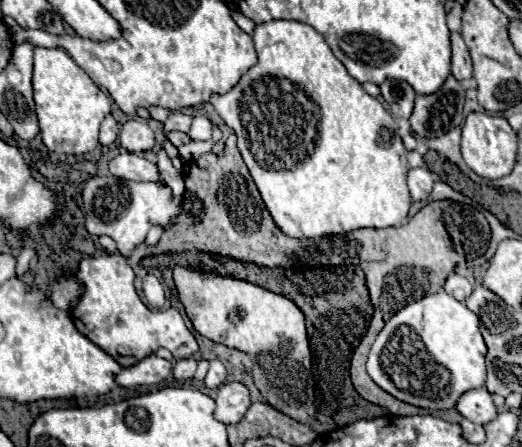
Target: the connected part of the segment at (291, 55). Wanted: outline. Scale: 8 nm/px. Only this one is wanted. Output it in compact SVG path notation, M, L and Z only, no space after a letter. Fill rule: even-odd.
M270 21L256 25L254 45L258 63L232 91L212 95L210 103L226 125L234 129L242 159L248 165L276 227L280 227L288 237L312 239L364 227L384 229L404 225L412 203L406 187L408 151L404 149L398 129L382 103L368 95L360 83L348 75L346 67L334 57L324 37L306 23Z

